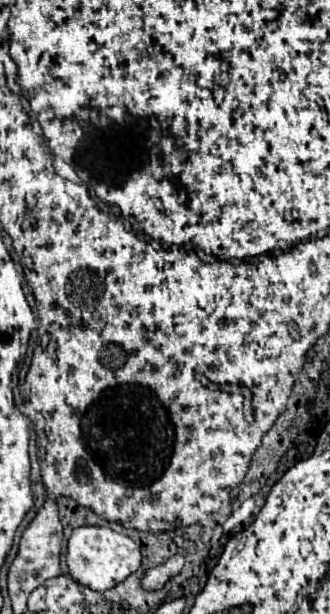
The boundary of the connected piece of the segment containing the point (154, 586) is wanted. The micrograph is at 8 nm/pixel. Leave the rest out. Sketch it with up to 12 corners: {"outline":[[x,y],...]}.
{"outline":[[172,558],[146,572],[142,580],[146,590],[162,588],[184,562]]}

